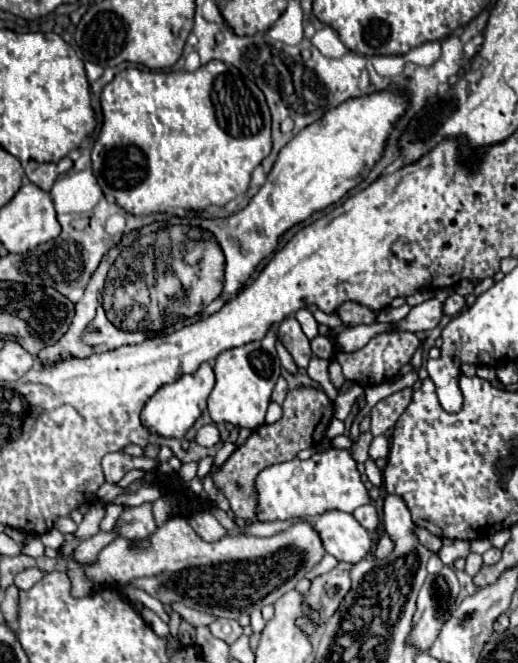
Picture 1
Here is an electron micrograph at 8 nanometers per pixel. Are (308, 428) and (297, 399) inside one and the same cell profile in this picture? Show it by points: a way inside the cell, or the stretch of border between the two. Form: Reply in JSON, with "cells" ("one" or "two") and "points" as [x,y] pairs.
{"cells":"one","points":[[299,414]]}

